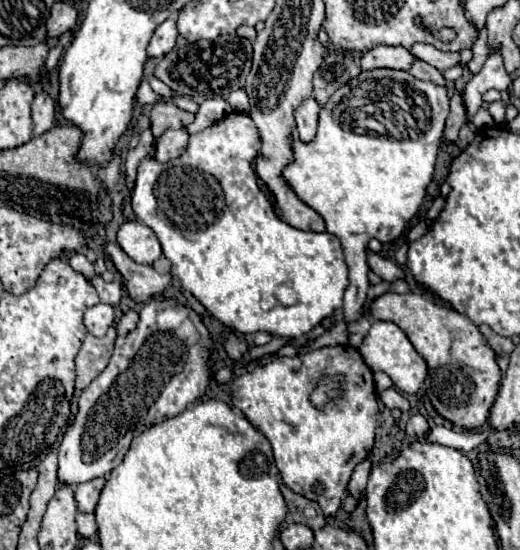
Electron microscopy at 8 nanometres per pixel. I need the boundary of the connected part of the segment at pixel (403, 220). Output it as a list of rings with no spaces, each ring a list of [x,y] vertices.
[[[374,69],[362,71],[356,79],[340,87],[328,103],[322,107],[318,117],[316,137],[308,143],[300,141],[296,129],[290,135],[294,161],[290,161],[282,169],[284,181],[292,187],[296,197],[312,207],[326,221],[328,233],[336,235],[342,241],[345,262],[348,267],[350,285],[344,293],[344,319],[350,329],[350,345],[358,347],[370,329],[370,319],[362,313],[362,305],[366,299],[368,283],[368,261],[366,261],[366,245],[374,237],[380,243],[394,241],[402,235],[408,221],[418,213],[426,187],[434,173],[434,163],[438,155],[438,147],[442,141],[444,121],[448,117],[448,91],[446,87],[434,85],[432,81],[418,81],[408,71],[394,69]]]

